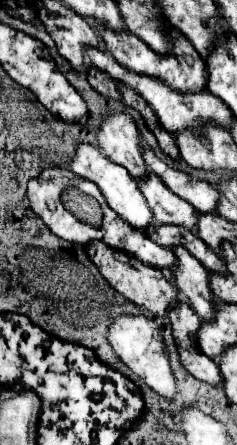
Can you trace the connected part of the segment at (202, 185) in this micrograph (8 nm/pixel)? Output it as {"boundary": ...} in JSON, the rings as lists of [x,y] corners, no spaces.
{"boundary":[[[144,148],[144,158],[148,168],[162,178],[162,182],[180,198],[184,198],[186,202],[190,202],[198,212],[216,212],[216,204],[220,202],[220,192],[204,182],[204,180],[194,180],[192,176],[178,172],[174,168],[170,168],[166,162],[158,160],[150,148]]]}

